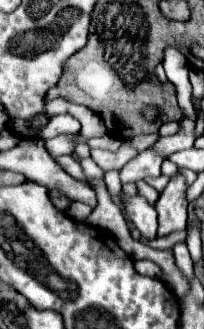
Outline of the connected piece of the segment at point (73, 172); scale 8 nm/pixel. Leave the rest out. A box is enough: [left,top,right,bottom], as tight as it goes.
[56,155,88,182]

